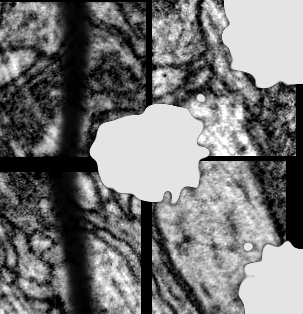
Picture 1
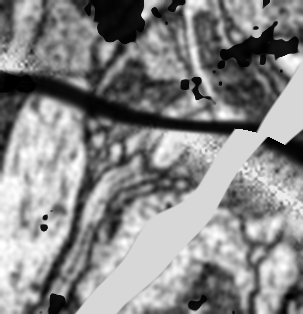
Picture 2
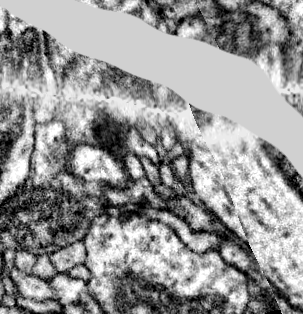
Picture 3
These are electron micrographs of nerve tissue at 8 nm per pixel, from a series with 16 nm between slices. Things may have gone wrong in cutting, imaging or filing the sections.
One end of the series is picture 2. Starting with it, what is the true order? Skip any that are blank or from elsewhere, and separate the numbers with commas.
2, 1, 3

